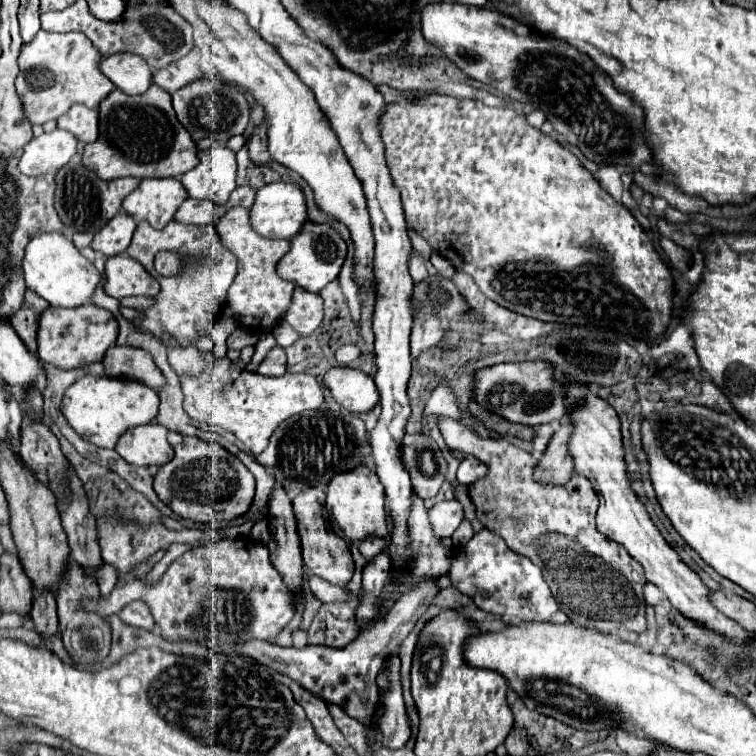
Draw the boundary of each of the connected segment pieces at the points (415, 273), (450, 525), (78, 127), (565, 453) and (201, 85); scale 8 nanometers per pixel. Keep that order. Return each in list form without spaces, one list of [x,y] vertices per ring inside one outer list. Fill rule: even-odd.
[[[412,249],[412,255],[410,255],[410,275],[412,275],[414,285],[418,285],[418,283],[422,283],[422,281],[426,281],[430,277],[428,271],[426,271],[424,257],[416,249]]]
[[[452,499],[452,501],[442,501],[438,505],[434,505],[430,511],[430,523],[432,529],[438,537],[452,537],[452,533],[458,529],[458,525],[464,519],[464,511],[462,505]]]
[[[74,105],[58,119],[58,127],[76,135],[78,141],[92,143],[98,137],[98,109]]]
[[[572,423],[560,425],[560,429],[554,433],[554,437],[536,469],[536,477],[542,483],[564,485],[572,477],[574,463],[572,463],[570,451],[568,451],[570,435],[572,435]]]
[[[198,79],[178,89],[172,95],[172,101],[174,101],[174,111],[178,115],[178,121],[186,127],[186,131],[192,135],[194,141],[200,141],[204,137],[216,141],[228,141],[232,135],[246,133],[250,121],[250,103],[244,97],[244,93],[240,93],[240,87],[236,85],[224,83],[222,79]]]

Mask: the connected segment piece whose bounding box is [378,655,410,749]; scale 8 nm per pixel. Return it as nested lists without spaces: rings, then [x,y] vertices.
[[[392,655],[388,663],[388,675],[392,685],[384,695],[382,715],[378,723],[382,731],[382,745],[388,749],[400,749],[410,739],[410,725],[408,725],[402,687],[400,687],[400,659],[396,655]]]

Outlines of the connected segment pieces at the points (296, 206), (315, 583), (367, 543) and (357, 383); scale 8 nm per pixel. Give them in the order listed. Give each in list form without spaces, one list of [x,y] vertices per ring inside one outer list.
[[[274,181],[258,189],[256,201],[250,209],[252,227],[260,235],[272,237],[272,239],[292,239],[302,229],[306,219],[308,219],[308,213],[306,213],[306,199],[304,199],[302,189],[294,183],[284,183],[284,181]]]
[[[310,577],[310,589],[312,593],[322,601],[322,603],[328,603],[328,601],[346,601],[348,599],[348,591],[342,589],[342,587],[334,587],[318,577]]]
[[[370,537],[370,539],[360,541],[360,543],[358,543],[358,549],[360,549],[360,553],[364,555],[364,559],[370,561],[370,559],[374,559],[376,555],[382,552],[387,545],[388,540],[386,541],[384,538]]]
[[[348,366],[331,368],[324,375],[324,385],[344,409],[354,413],[372,411],[380,401],[374,379],[359,369]]]

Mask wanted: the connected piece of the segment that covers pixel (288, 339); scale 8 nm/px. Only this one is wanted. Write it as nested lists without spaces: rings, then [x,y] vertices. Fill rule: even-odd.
[[[286,321],[278,323],[278,327],[276,327],[276,343],[278,343],[280,347],[290,347],[298,337],[300,337],[300,335],[298,335]]]

